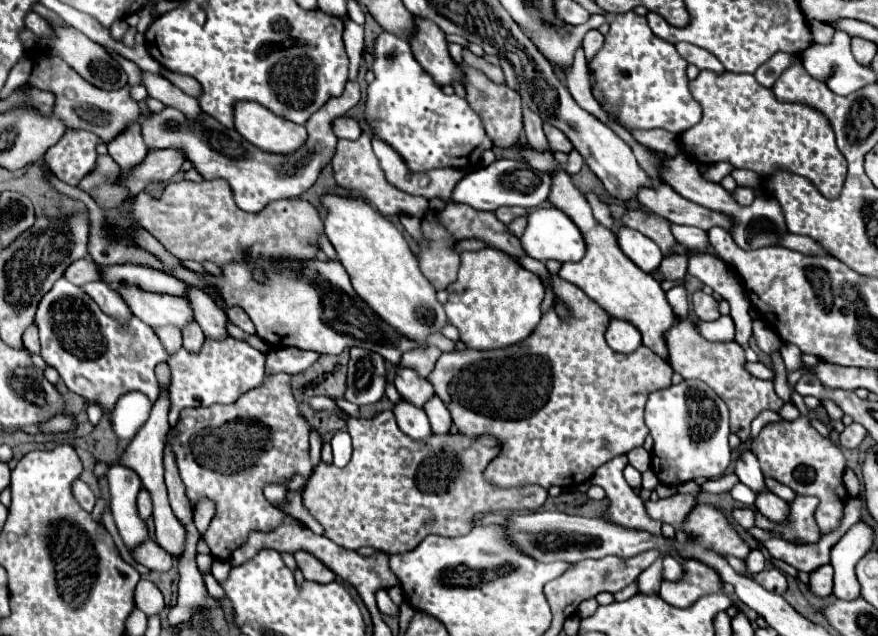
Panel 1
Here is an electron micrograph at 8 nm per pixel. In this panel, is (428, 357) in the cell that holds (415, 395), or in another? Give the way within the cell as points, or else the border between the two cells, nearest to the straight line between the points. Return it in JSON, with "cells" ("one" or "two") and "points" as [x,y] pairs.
{"cells":"two","points":[[398,368],[413,369],[416,370],[416,373],[419,373],[420,377],[428,378]]}

